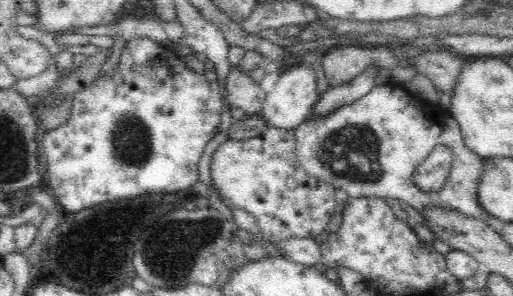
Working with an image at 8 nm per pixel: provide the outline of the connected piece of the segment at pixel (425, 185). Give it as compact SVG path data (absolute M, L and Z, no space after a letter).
M434 147L414 170L413 182L424 193L443 191L452 161L452 151L448 147Z

